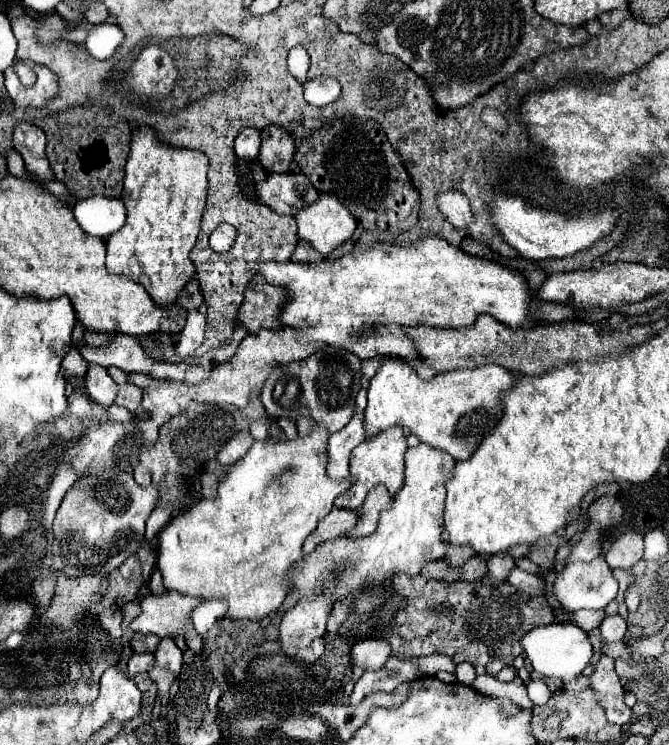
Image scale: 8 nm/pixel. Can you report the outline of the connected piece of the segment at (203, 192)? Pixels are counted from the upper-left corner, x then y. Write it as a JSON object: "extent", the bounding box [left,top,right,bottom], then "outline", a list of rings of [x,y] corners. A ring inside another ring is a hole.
{"extent":[106,127,208,305],"outline":[[[138,127],[130,141],[130,155],[126,163],[122,201],[126,207],[126,223],[116,231],[106,247],[106,267],[112,273],[122,273],[132,281],[144,285],[156,305],[170,305],[176,301],[178,291],[194,277],[194,265],[190,261],[190,249],[196,243],[200,217],[208,195],[208,157],[202,151],[188,151],[164,145],[150,127]]]}

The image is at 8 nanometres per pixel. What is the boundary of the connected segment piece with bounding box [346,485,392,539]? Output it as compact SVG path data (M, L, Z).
M374 487L368 491L364 503L362 503L362 511L360 511L360 519L356 523L356 527L352 531L348 531L346 537L350 539L360 539L366 535L372 535L378 527L378 517L380 511L392 501L392 495L388 493L386 487Z

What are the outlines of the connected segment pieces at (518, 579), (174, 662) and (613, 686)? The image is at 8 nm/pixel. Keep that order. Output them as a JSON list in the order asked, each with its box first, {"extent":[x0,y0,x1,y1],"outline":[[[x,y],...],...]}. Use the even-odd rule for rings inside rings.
[{"extent":[506,567,544,595],"outline":[[[514,567],[512,569],[512,573],[508,575],[508,579],[506,579],[510,585],[514,585],[516,589],[520,589],[520,591],[524,591],[524,593],[530,593],[530,595],[534,595],[536,593],[536,589],[540,589],[544,583],[542,583],[542,579],[538,577],[538,575],[532,575],[532,573],[526,573],[526,571],[522,571],[522,569],[518,569],[518,567]]]},{"extent":[154,637,182,675],"outline":[[[166,637],[166,639],[160,641],[158,649],[154,651],[154,657],[156,657],[158,667],[164,667],[164,669],[172,671],[174,675],[180,673],[180,667],[182,667],[182,651],[176,647],[176,643],[174,643],[172,637]]]},{"extent":[590,655,632,725],"outline":[[[602,655],[590,675],[590,689],[596,691],[596,699],[606,711],[606,719],[616,725],[626,725],[632,718],[631,708],[624,705],[624,687],[614,671],[614,659]]]}]

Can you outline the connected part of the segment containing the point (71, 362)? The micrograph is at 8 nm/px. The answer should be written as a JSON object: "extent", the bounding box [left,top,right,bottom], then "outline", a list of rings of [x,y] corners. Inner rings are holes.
{"extent":[62,347,88,377],"outline":[[[76,347],[70,349],[70,353],[64,357],[62,361],[62,369],[64,373],[70,377],[70,375],[76,375],[76,377],[84,377],[86,375],[86,367],[88,363],[82,359],[82,355],[76,351]]]}

